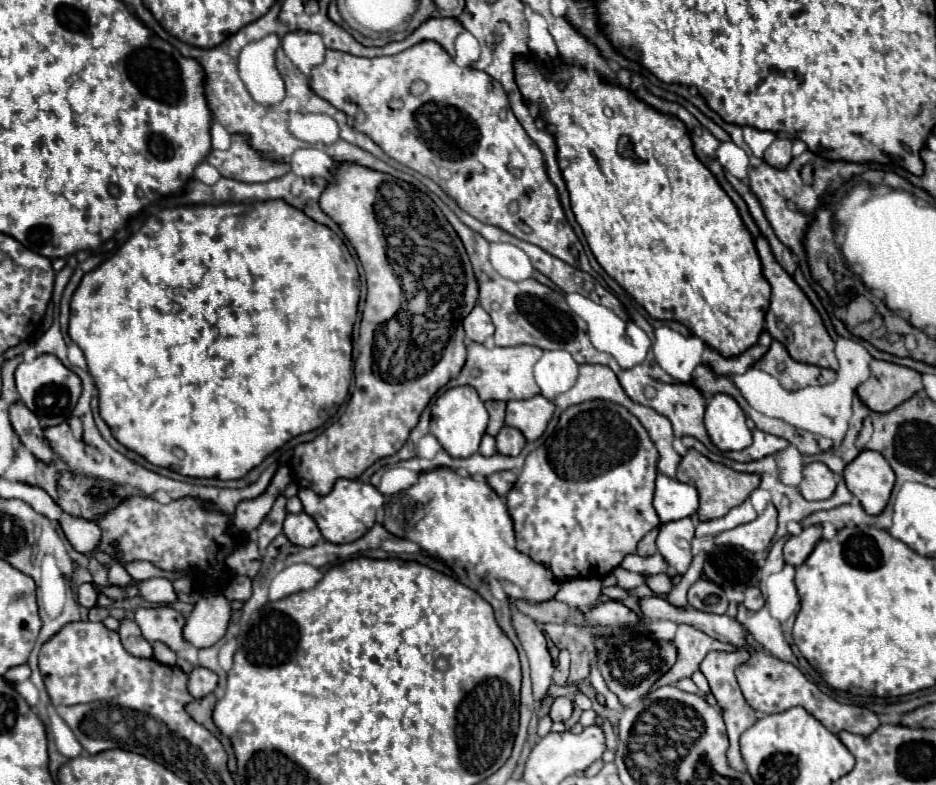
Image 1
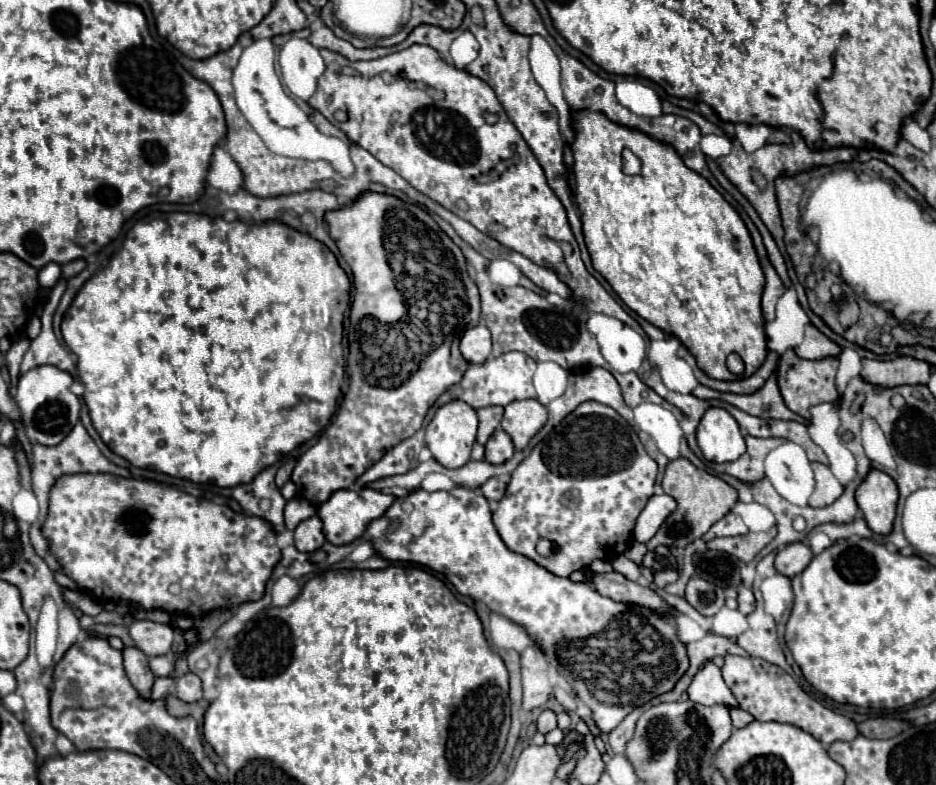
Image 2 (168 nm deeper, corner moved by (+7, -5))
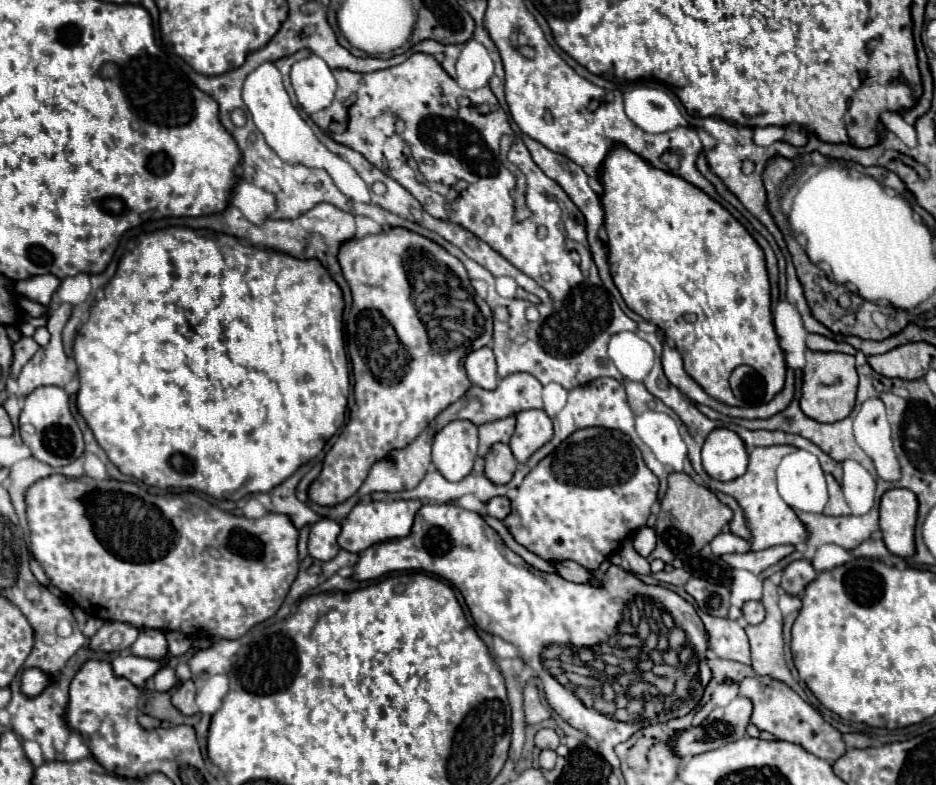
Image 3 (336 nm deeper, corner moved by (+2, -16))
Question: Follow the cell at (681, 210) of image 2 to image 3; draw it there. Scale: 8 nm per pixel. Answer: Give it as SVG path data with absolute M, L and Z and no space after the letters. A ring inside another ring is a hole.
M614 146L612 152L608 154L608 158L604 160L602 166L602 186L604 186L604 196L602 206L606 212L606 232L608 232L608 252L610 252L610 268L612 268L612 276L614 276L614 284L620 290L624 302L628 304L630 310L634 310L636 314L640 314L644 320L656 324L678 348L678 352L682 354L684 360L684 370L686 374L702 386L702 390L716 398L722 404L728 406L742 406L742 402L732 394L728 378L732 374L734 368L746 364L750 368L754 368L764 380L766 380L766 402L770 402L780 388L784 388L784 380L786 380L786 360L784 360L784 350L778 344L778 334L774 330L772 324L772 310L770 310L770 282L768 282L768 274L766 274L766 264L764 264L764 252L762 248L754 242L754 238L746 232L746 228L726 210L722 208L718 202L714 202L706 192L702 192L700 188L694 188L692 184L686 184L686 180L678 180L678 176L670 174L670 172L662 172L650 164L646 164L646 160L642 160L640 156L636 156L634 152L630 152L624 146Z

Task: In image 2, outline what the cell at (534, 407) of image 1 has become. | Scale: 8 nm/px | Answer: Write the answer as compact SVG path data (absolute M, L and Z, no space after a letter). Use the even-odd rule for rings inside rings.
M537 399L513 401L505 407L501 427L513 439L515 449L525 449L533 435L547 423L547 409Z

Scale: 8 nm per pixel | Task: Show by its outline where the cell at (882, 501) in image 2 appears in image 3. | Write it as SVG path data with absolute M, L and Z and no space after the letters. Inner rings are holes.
M894 488L882 496L880 530L884 544L892 554L900 558L914 556L916 516L918 516L918 498L914 492Z

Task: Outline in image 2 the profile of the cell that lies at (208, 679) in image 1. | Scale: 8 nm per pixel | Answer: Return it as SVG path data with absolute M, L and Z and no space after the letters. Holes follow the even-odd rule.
M187 673L177 679L175 695L185 703L195 703L201 699L201 679L195 673Z

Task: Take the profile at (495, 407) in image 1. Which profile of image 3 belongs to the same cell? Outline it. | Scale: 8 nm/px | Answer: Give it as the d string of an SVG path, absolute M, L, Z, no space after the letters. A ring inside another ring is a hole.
M508 416L508 418L496 420L496 422L482 424L482 426L478 428L478 430L480 430L478 456L486 456L488 450L490 450L490 446L496 444L496 442L508 444L508 440L510 440L512 434L514 434L514 428L516 428L516 418L514 418L514 416Z

